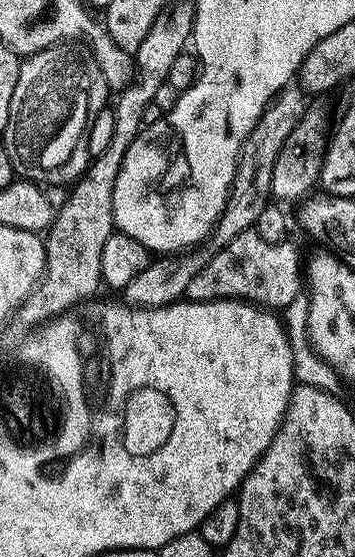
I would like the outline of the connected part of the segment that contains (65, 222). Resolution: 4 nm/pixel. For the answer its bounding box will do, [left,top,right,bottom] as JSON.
[17,16,193,328]

